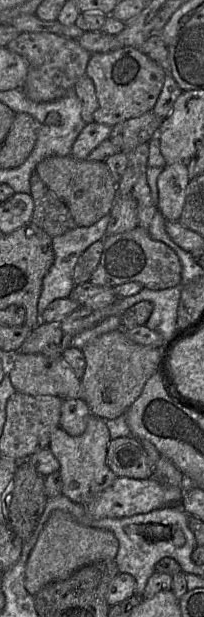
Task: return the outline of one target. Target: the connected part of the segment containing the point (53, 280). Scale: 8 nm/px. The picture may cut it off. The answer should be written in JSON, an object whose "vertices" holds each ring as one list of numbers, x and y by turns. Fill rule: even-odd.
{"vertices":[[108,214,91,226,75,227,52,238,54,262,43,278,39,316,54,300,68,298,75,286,72,275,79,257,91,244,104,239,109,219]]}

